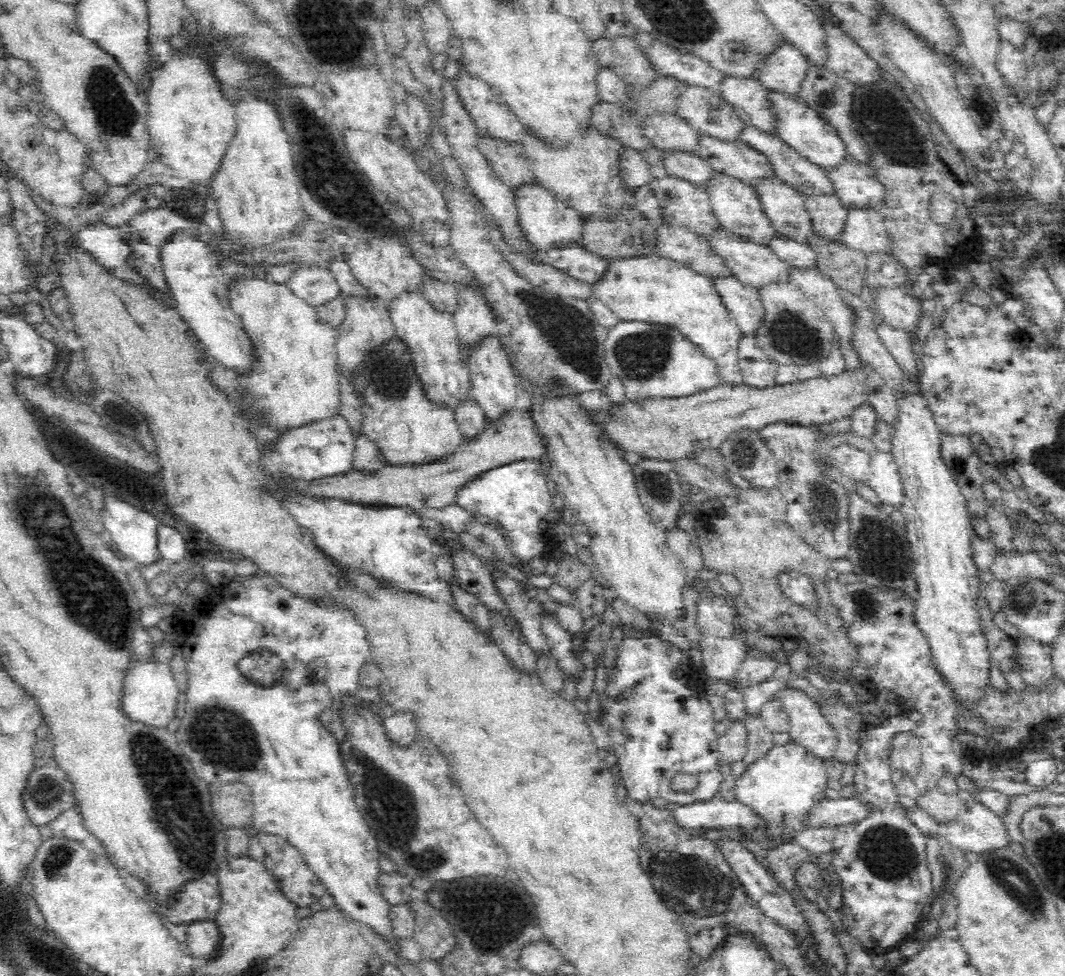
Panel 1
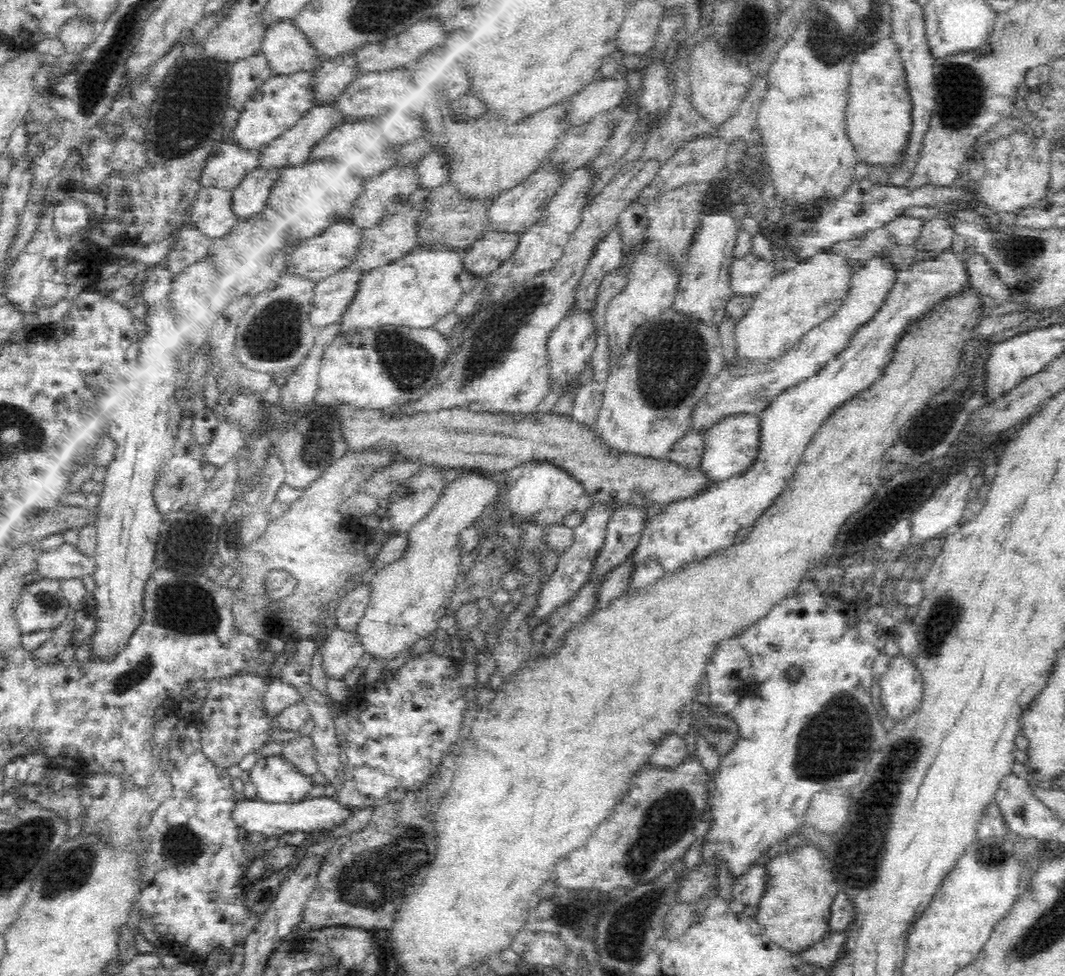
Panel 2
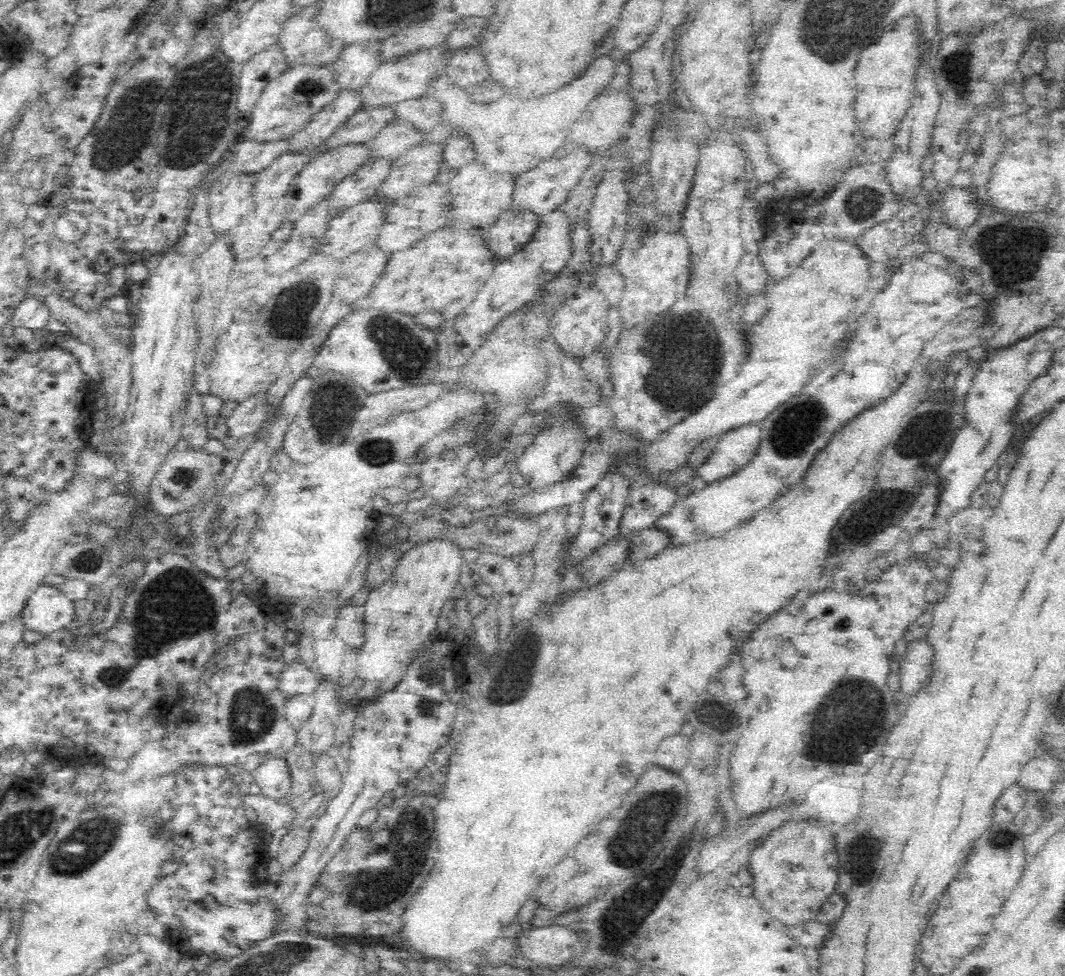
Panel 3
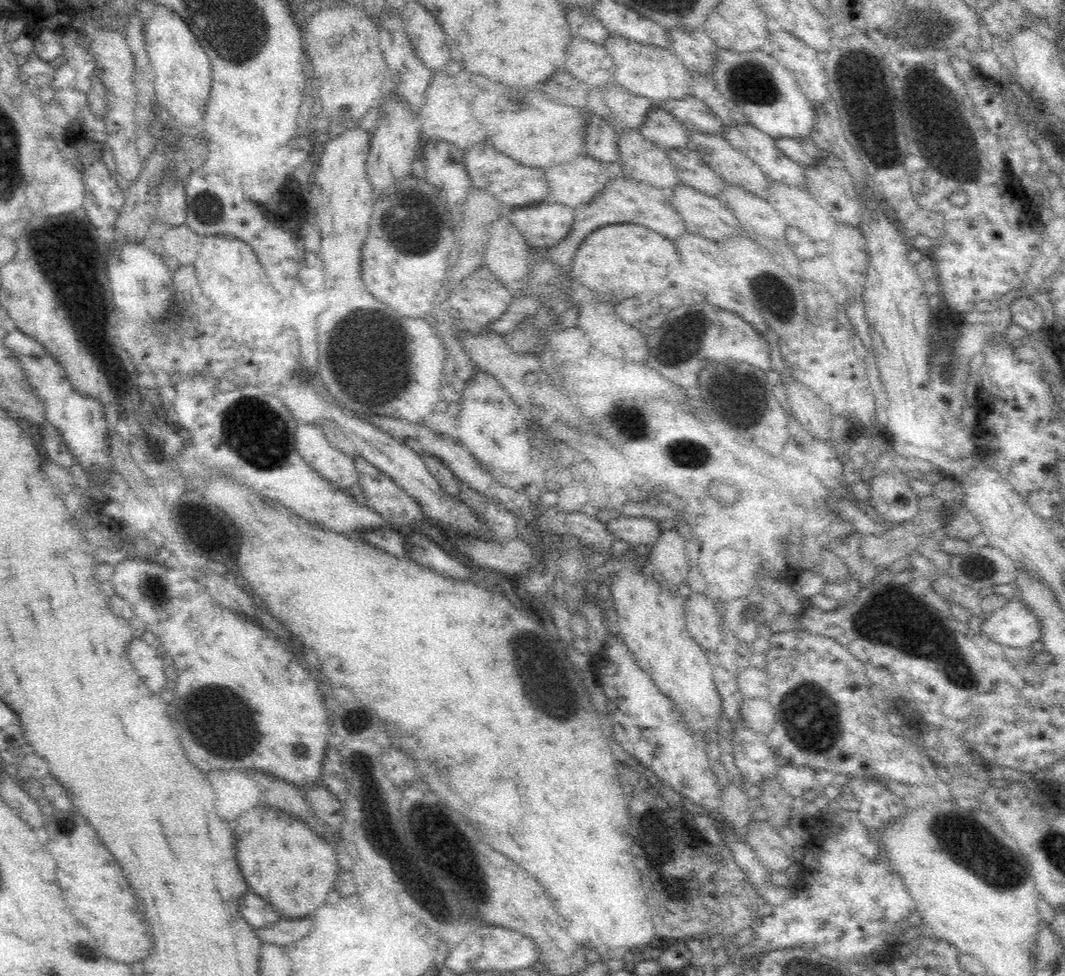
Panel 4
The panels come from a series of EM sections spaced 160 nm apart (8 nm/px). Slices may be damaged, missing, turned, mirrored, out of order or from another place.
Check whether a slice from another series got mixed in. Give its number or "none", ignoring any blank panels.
none

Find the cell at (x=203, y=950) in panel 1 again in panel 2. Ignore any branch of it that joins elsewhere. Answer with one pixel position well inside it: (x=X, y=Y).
(x=822, y=953)

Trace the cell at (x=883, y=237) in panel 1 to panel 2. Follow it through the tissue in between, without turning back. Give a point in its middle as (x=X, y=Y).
(x=212, y=215)

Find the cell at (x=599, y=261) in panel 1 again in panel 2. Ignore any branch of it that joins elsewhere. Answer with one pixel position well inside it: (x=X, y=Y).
(x=492, y=249)

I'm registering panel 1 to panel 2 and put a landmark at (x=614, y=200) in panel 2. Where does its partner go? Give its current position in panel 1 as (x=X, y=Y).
(x=450, y=201)

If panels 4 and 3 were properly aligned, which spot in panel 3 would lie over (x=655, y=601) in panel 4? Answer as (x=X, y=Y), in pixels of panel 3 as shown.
(x=400, y=594)

